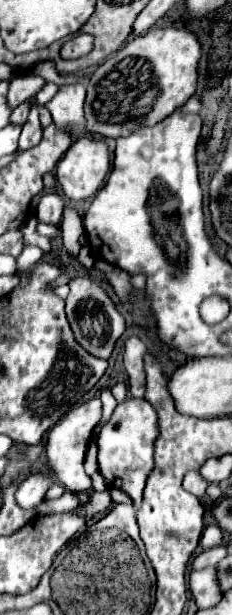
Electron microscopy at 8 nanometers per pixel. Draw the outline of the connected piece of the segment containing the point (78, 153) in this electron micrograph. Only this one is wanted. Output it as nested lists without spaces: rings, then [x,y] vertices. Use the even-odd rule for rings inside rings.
[[[81,136],[71,144],[71,148],[65,152],[63,160],[57,164],[55,178],[57,178],[65,198],[69,198],[71,202],[79,202],[79,200],[87,200],[97,194],[97,190],[103,186],[103,182],[109,174],[109,168],[111,168],[111,158],[109,158],[107,144],[93,136]]]

